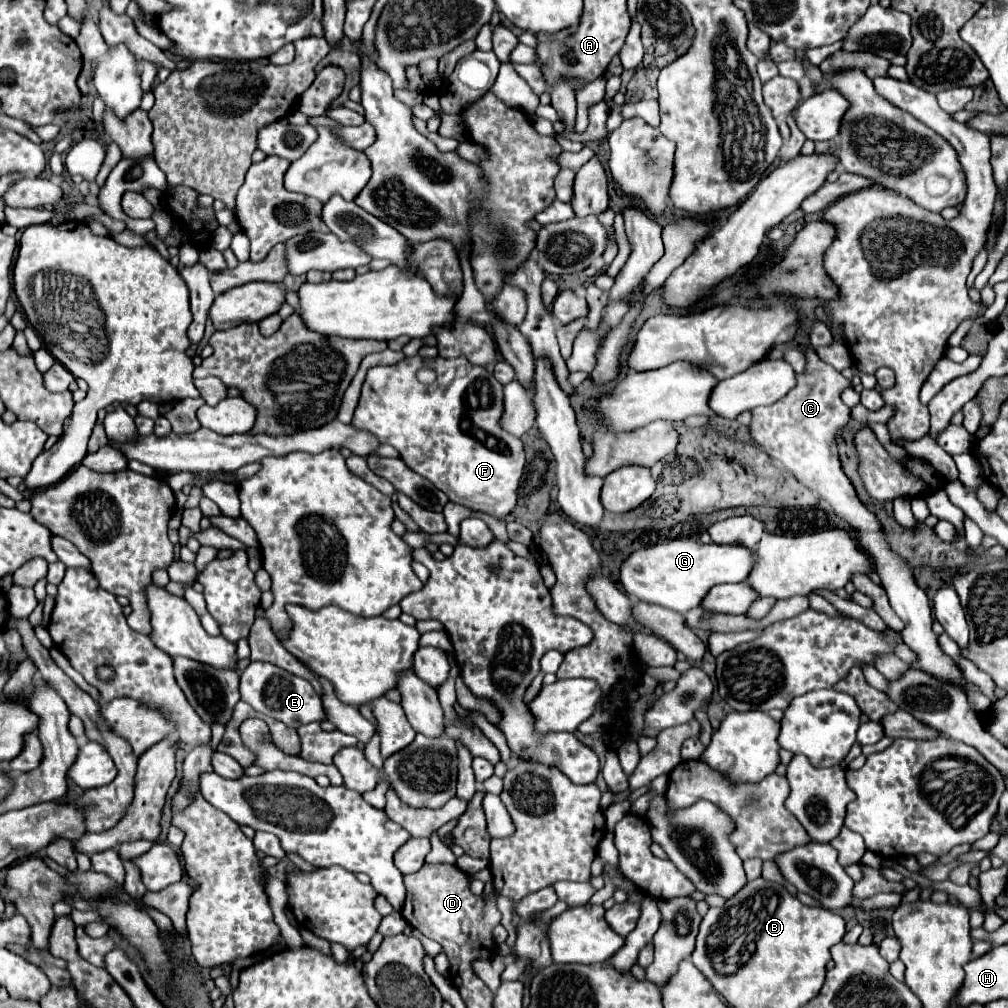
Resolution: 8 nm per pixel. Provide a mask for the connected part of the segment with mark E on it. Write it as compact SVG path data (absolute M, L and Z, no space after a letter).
M251 662L245 672L241 674L241 700L253 706L257 712L271 716L291 728L299 728L309 722L323 722L327 720L327 714L323 710L319 694L313 690L313 686L295 674L289 674L287 670L269 664L269 662Z

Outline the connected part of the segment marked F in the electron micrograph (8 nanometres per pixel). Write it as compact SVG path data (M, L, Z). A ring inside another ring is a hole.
M421 356L403 358L393 366L375 366L367 372L367 378L361 388L359 406L353 416L353 426L373 432L381 444L391 444L399 450L401 460L417 474L431 480L439 490L447 494L451 502L467 506L471 510L481 510L493 516L507 516L517 504L517 488L523 476L525 452L523 442L511 434L505 434L499 426L503 414L503 386L481 366L469 364L465 358L447 360L433 358L425 360ZM421 368L435 370L437 378L431 384L425 384L417 378ZM493 436L495 446L487 444L487 438Z

